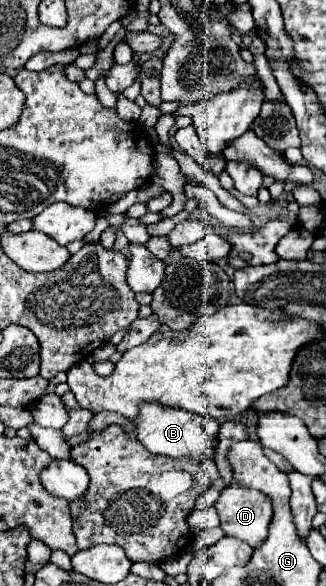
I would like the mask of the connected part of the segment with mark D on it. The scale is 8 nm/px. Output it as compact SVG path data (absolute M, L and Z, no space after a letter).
M232 481L232 485L228 485L218 501L216 501L216 511L220 515L220 527L222 531L228 535L228 537L234 537L234 539L244 539L252 549L260 547L266 537L268 537L268 527L270 527L270 519L274 515L272 511L272 505L270 505L270 497L268 495L262 495L260 491L254 491L254 489L246 489L246 487L240 487L236 481Z

